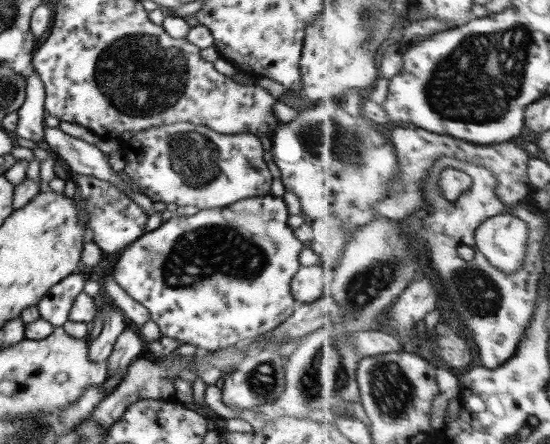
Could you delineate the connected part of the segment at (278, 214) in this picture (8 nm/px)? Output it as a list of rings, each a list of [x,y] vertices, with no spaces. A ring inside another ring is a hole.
[[[272,194],[260,197],[250,197],[237,200],[229,206],[214,208],[214,210],[199,210],[190,216],[172,216],[170,219],[160,223],[157,228],[142,233],[134,242],[130,243],[124,250],[119,252],[119,258],[113,268],[113,281],[136,302],[139,302],[149,312],[160,335],[176,339],[179,343],[189,344],[198,350],[198,353],[207,352],[217,354],[220,351],[228,351],[242,342],[252,341],[258,336],[274,331],[278,324],[284,322],[292,314],[297,303],[290,292],[290,281],[300,266],[298,260],[299,252],[309,242],[305,234],[298,233],[286,224],[287,206],[281,197]]]

